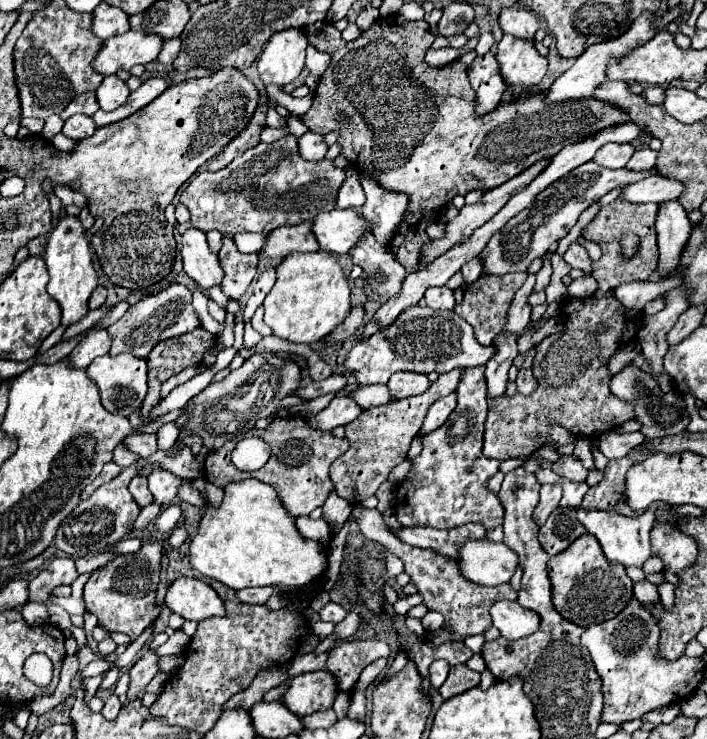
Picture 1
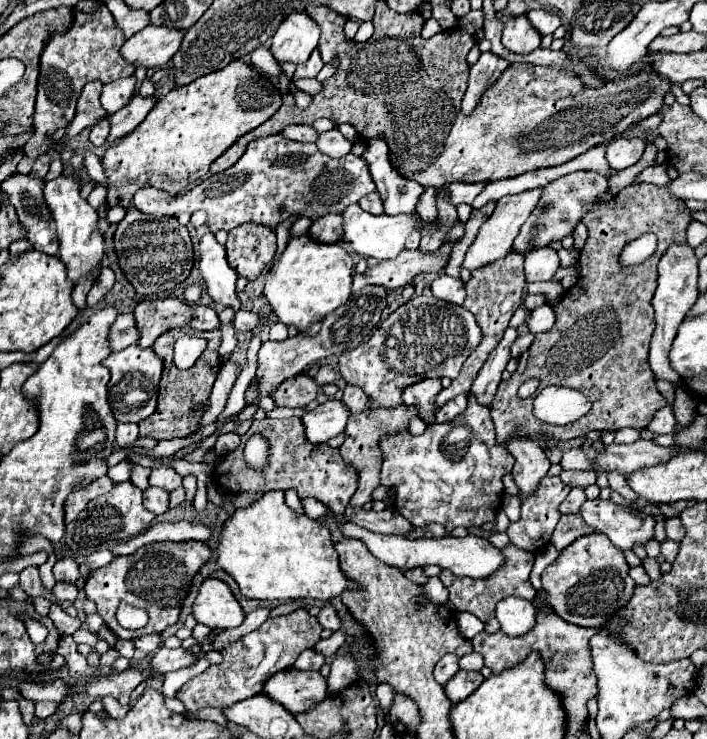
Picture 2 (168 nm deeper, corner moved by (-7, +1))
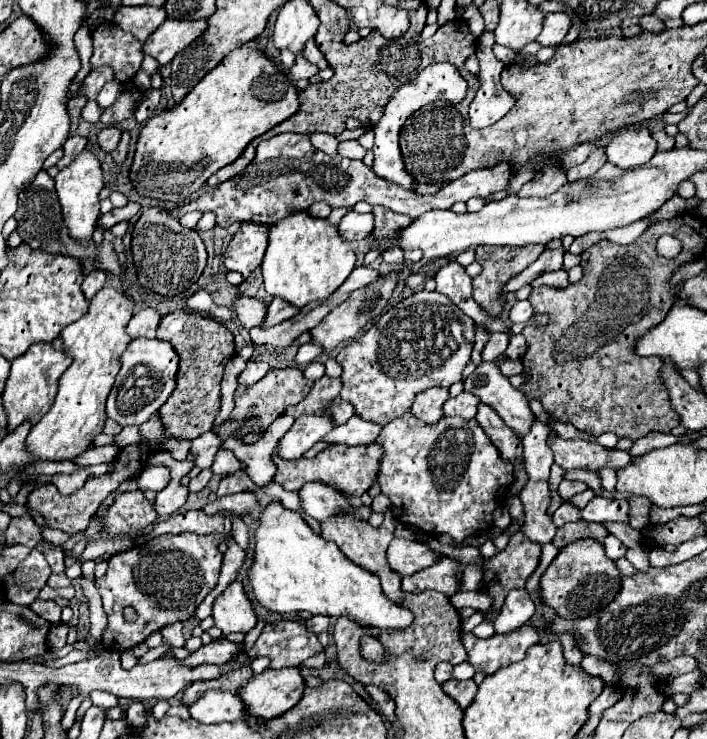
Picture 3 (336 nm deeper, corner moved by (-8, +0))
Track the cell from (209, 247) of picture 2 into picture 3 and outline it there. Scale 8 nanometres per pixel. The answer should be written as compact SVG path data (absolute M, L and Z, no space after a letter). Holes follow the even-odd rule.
M237 298L233 302L233 310L237 312L237 318L245 330L251 330L265 322L267 316L267 304L257 298Z

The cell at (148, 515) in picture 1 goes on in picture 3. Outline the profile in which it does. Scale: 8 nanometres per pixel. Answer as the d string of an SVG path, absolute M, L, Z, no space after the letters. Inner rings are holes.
M201 470L201 474L199 474L197 478L193 478L193 480L191 480L189 490L191 490L191 492L199 492L199 490L203 490L203 488L207 486L207 482L211 480L211 476L213 476L213 472L211 472L211 470Z

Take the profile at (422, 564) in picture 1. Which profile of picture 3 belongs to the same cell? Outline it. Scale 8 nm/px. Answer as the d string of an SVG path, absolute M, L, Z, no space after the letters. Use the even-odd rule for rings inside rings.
M515 532L509 538L505 552L493 556L487 564L483 564L483 586L493 596L497 612L509 590L525 588L529 576L539 566L539 558L541 546L529 540L523 532Z

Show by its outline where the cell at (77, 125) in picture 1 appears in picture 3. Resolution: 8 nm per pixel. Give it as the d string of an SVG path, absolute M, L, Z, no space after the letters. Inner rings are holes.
M115 126L103 128L103 130L97 134L97 142L99 142L99 146L101 146L105 152L113 152L113 150L117 148L119 140L121 140L121 130L115 128Z

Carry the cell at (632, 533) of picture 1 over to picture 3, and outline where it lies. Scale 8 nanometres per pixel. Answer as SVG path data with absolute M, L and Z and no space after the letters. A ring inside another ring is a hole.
M597 496L581 510L581 516L587 522L627 522L629 520L627 510L629 510L627 500L609 500Z

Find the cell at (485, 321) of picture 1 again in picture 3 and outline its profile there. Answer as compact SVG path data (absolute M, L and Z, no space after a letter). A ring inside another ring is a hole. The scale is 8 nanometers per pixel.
M529 244L529 246L521 246L521 248L499 248L499 246L477 246L475 254L477 254L477 262L483 266L483 272L473 278L473 296L475 300L493 316L499 316L499 312L503 310L503 296L499 296L499 288L503 288L503 284L507 280L511 280L511 276L519 274L523 268L527 268L529 264L533 264L535 258L541 256L541 252L545 250L545 244Z

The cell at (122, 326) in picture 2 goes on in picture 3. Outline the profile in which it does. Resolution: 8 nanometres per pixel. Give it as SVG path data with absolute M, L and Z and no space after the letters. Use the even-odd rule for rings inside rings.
M145 308L131 318L131 322L127 324L127 334L131 338L139 338L139 336L155 338L159 322L161 322L161 316L153 308Z

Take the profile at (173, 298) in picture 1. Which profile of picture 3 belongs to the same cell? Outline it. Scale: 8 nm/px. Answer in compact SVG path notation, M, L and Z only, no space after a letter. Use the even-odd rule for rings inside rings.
M277 296L277 298L269 304L269 312L267 312L267 320L265 320L263 328L273 326L273 324L281 324L281 322L285 322L287 318L293 318L295 314L299 314L299 308L295 308L295 306L289 304L289 302L283 302L283 298Z

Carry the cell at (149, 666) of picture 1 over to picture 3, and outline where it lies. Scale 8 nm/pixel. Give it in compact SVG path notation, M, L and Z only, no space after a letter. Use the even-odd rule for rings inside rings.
M217 638L181 662L183 664L225 664L225 662L233 660L235 656L239 656L241 652L245 652L243 644L235 644L225 638Z

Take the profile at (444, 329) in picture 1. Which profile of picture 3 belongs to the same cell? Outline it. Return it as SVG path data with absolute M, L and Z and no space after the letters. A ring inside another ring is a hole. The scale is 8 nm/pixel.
M419 290L409 298L391 306L385 314L379 316L379 320L369 330L361 332L337 354L337 362L343 366L341 374L343 388L339 396L341 400L353 404L355 414L361 416L363 420L385 426L387 422L403 416L403 412L411 408L419 392L433 386L449 388L451 384L459 382L461 372L471 358L473 342L475 342L475 322L469 316L465 316L459 306L455 306L447 296L439 292Z

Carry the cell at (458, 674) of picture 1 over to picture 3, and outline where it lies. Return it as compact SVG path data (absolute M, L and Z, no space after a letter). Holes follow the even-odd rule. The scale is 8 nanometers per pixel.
M447 680L445 684L441 684L441 688L443 688L443 692L445 692L447 696L451 696L463 710L473 702L473 698L475 698L475 694L477 694L477 684L475 684L473 680L463 680L463 682L459 682L459 680Z

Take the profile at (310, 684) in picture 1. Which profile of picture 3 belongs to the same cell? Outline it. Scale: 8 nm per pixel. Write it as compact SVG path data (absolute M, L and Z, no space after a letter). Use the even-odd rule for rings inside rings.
M269 668L243 682L237 694L243 702L243 708L251 716L271 720L293 708L301 700L303 690L305 682L297 668Z

